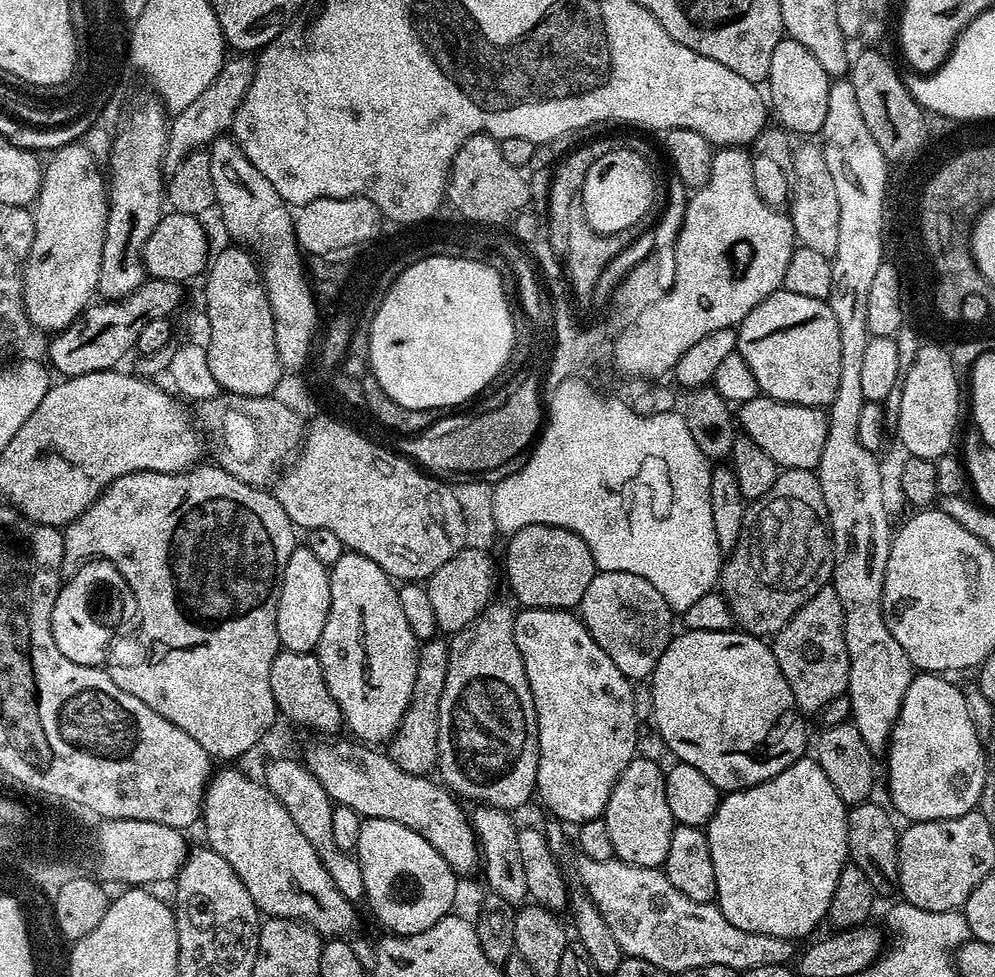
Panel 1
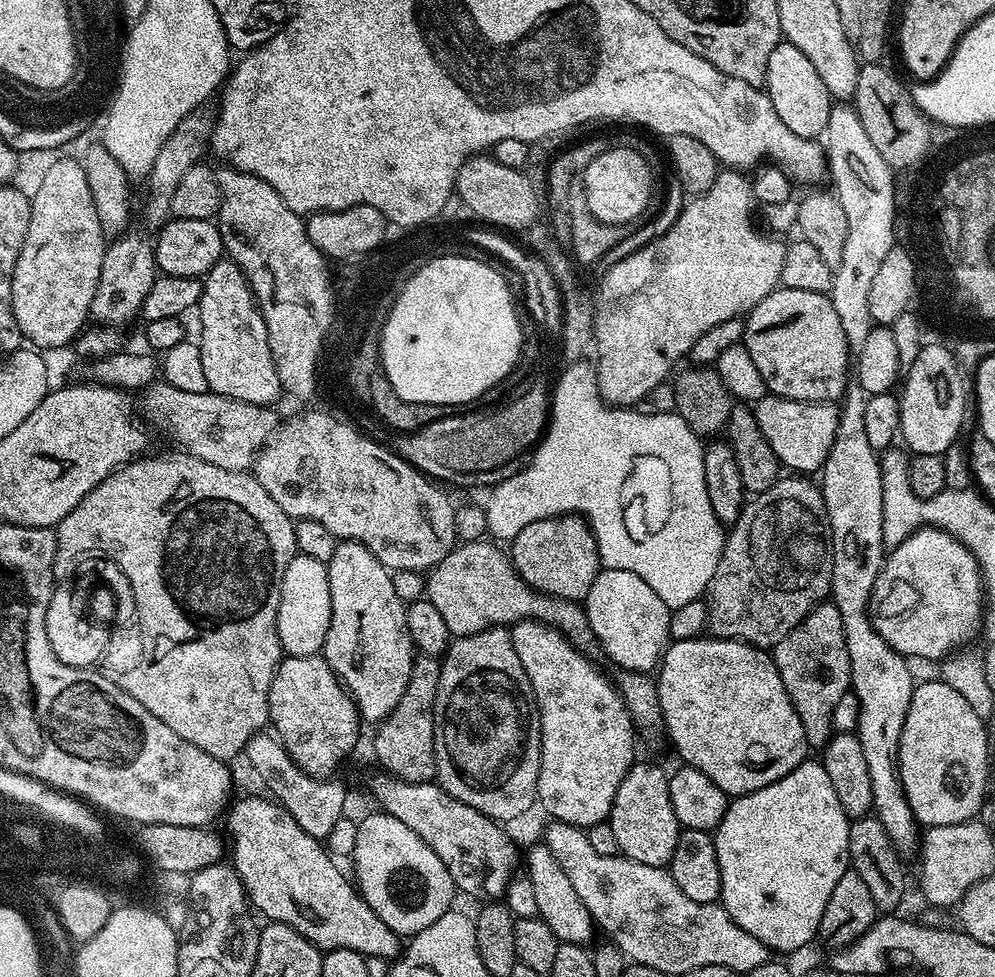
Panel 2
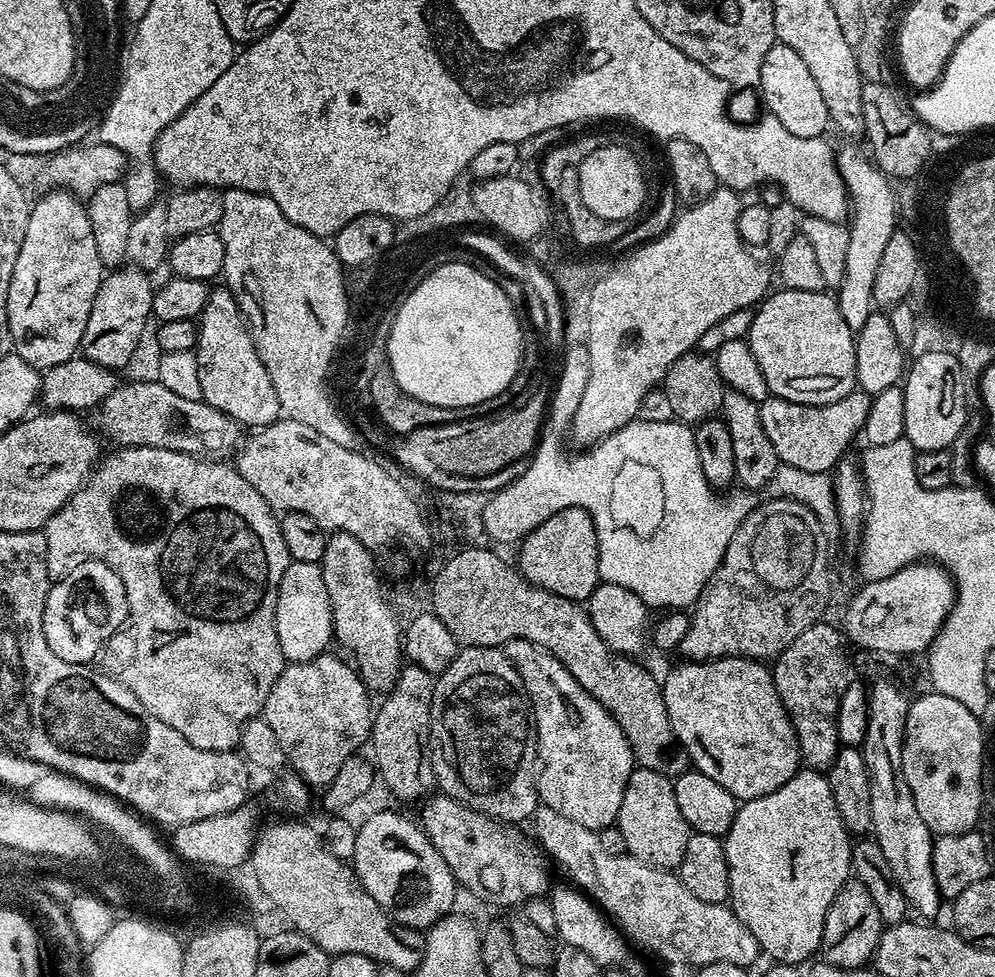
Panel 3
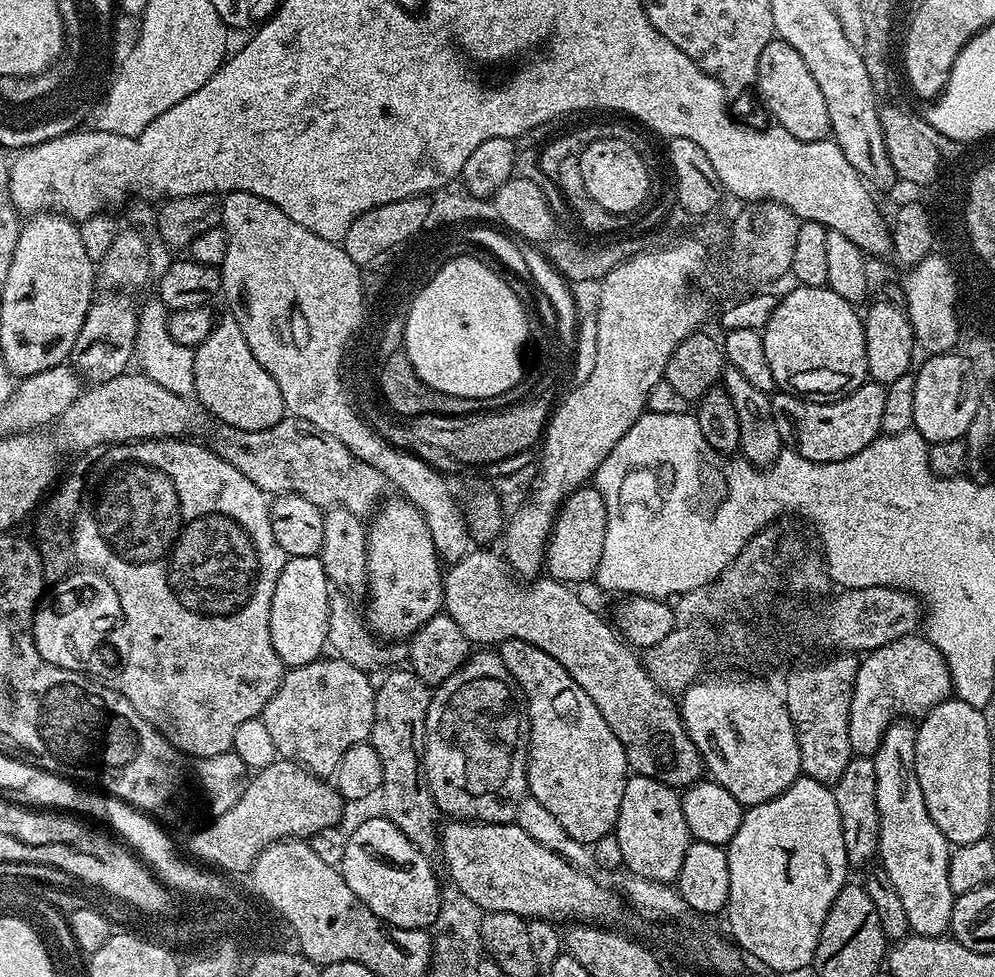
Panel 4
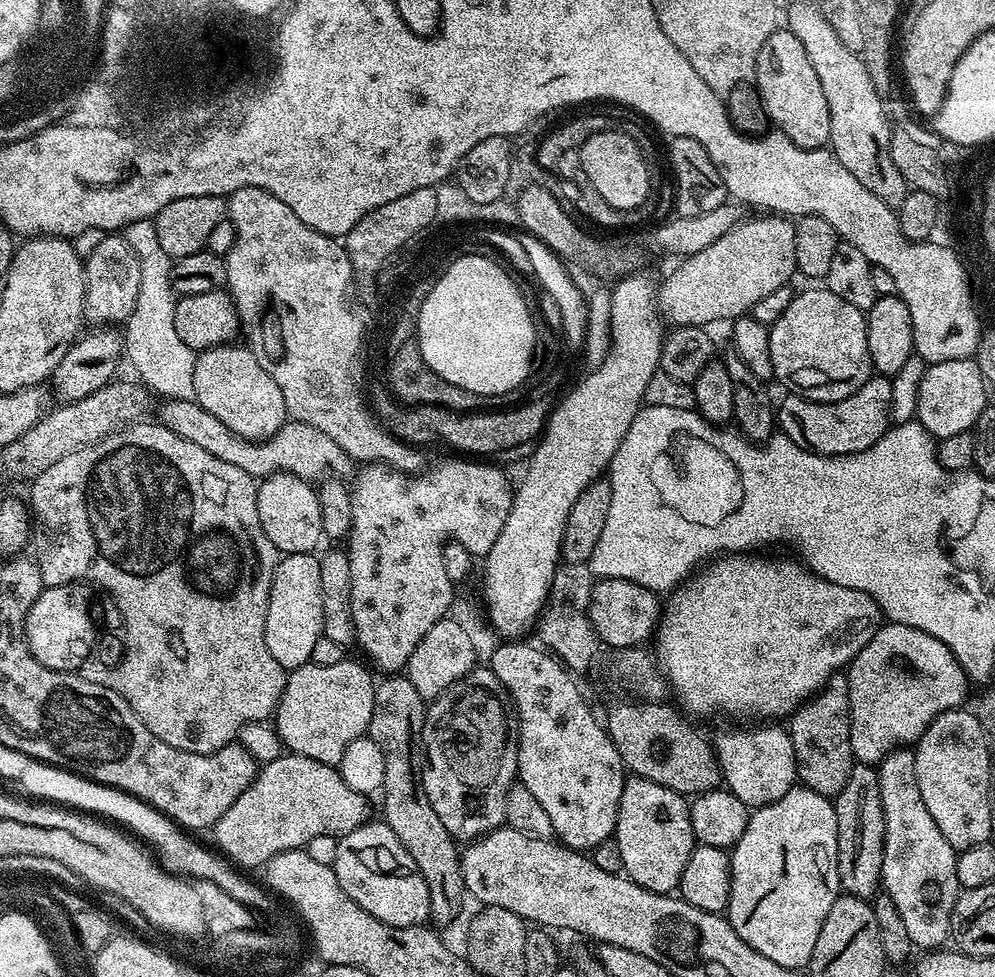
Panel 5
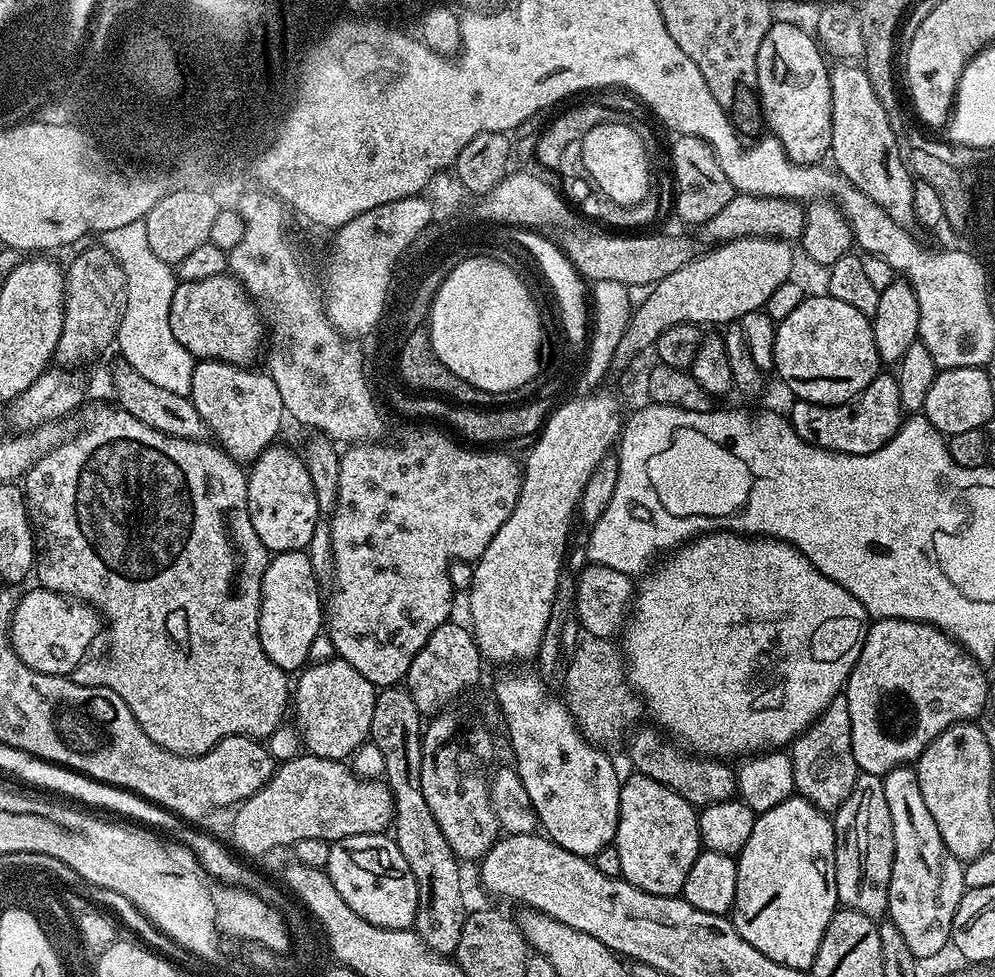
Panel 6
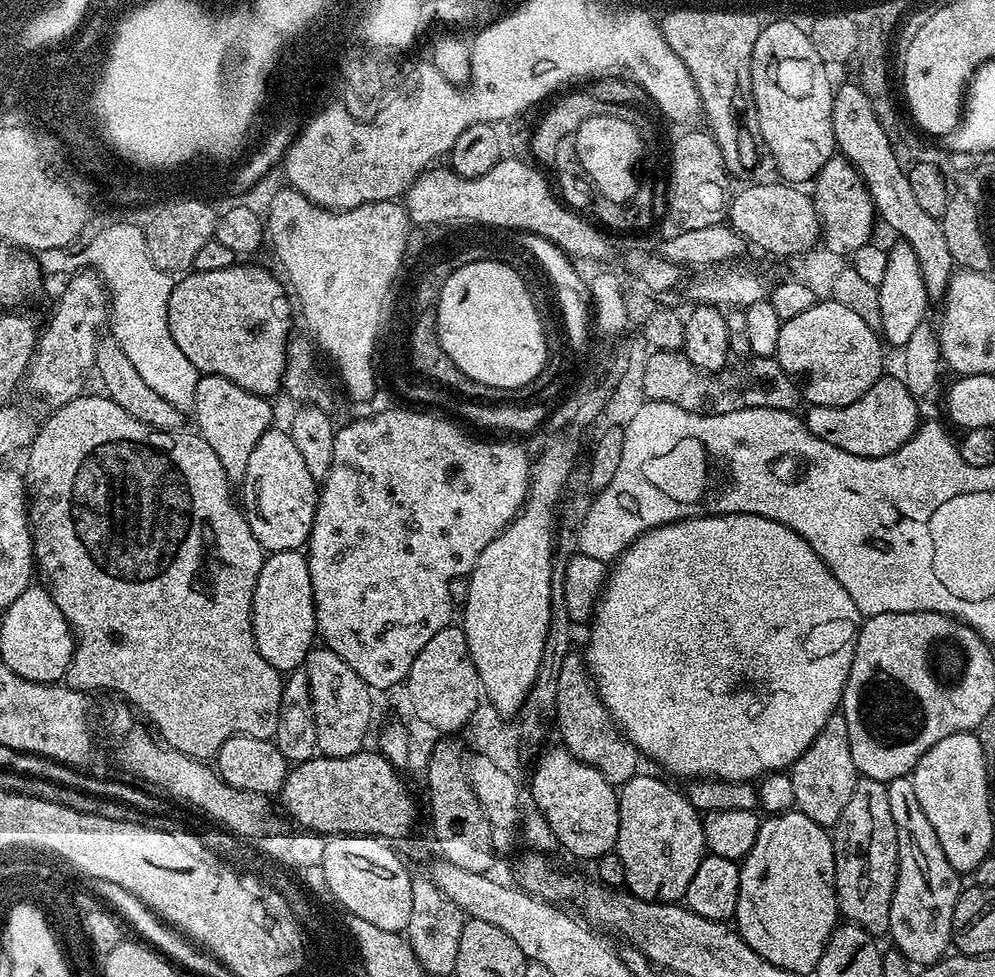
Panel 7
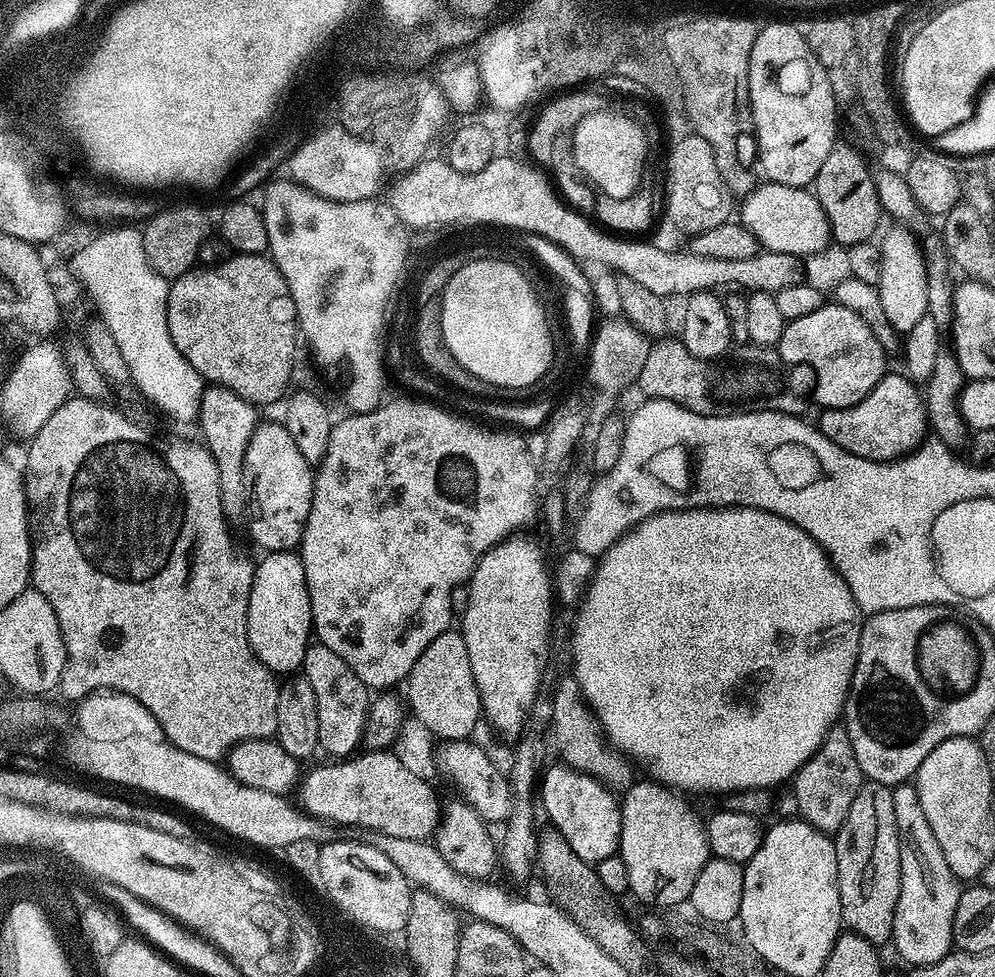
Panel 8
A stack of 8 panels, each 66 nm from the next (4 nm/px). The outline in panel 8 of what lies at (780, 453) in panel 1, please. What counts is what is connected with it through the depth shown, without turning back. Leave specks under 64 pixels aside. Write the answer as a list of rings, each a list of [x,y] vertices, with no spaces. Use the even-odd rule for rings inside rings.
[[[885,374],[858,402],[849,408],[825,408],[819,414],[820,433],[850,454],[867,460],[898,460],[916,451],[929,431],[921,389],[907,375]],[[925,432],[925,433],[924,433]]]

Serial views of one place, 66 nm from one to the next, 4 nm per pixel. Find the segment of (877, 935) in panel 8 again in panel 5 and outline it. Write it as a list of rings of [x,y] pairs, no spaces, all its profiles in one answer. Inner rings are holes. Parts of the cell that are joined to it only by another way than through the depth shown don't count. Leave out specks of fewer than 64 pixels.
[[[853,763],[846,786],[834,798],[838,818],[838,874],[847,895],[871,901],[881,891],[884,857],[884,811],[880,793],[880,774],[873,765]]]

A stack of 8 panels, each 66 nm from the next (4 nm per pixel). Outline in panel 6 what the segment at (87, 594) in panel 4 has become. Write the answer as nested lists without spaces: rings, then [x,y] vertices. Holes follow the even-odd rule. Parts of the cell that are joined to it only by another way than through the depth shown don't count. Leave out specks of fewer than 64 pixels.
[[[33,586],[25,596],[21,595],[16,604],[16,612],[12,616],[12,644],[16,653],[18,654],[22,662],[26,662],[26,666],[30,666],[30,670],[38,670],[42,674],[54,674],[55,676],[67,676],[71,677],[72,671],[81,664],[84,660],[84,655],[86,650],[92,643],[97,640],[101,635],[102,626],[99,620],[99,617],[87,606],[84,604],[76,603],[74,600],[70,599],[67,596],[60,596],[57,592],[51,592],[45,588],[39,586]]]

